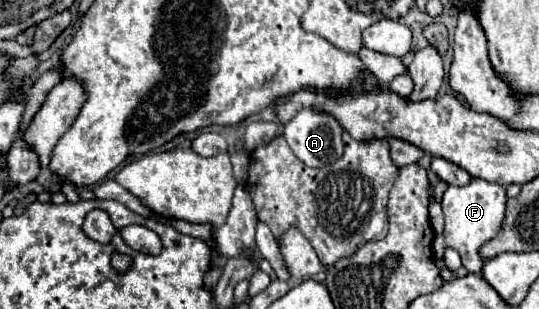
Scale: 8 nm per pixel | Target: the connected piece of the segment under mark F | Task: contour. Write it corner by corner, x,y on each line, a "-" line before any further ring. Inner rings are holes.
472,179
468,185
450,185
442,197
442,209
444,209
444,237
446,245
456,249
462,257
462,265
476,275
482,275
484,259
480,257
480,247
494,239
500,233
504,213
506,213
506,189
496,183
488,183
484,179

